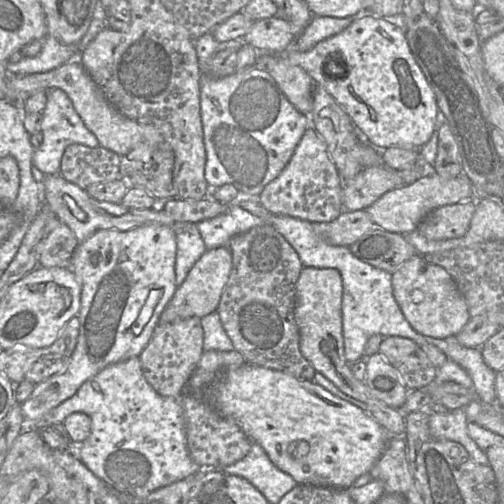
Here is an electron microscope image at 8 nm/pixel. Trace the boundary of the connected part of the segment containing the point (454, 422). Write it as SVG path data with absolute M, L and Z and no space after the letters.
M465 407L447 412L430 413L429 428L433 438L461 444L476 463L488 466L489 460L485 451L481 450L469 436L467 425Z

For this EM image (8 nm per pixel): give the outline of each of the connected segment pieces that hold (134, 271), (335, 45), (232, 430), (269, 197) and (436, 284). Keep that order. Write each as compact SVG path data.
M146 224L128 231L100 230L80 242L75 249L71 265L81 286L81 307L78 341L67 365L58 373L35 385L31 395L22 402L23 429L63 401L73 396L80 386L105 367L139 357L152 339L159 318L172 299L178 286L175 283L176 232L161 224Z
M369 11L364 12L361 15L347 17L354 17L355 20L343 31L323 41L320 41L309 51L300 52L293 48L290 48L285 53L281 53L278 55L284 56L291 64L304 69L305 72L313 80L316 87L321 87L325 89L348 114L355 128L362 134L364 134L371 144L382 149L388 147L420 149L430 139L434 130L436 129L436 116L438 113L438 107L432 88L428 84L422 70L412 56L404 34L404 27L395 23L391 23L385 18L375 16Z
M210 350L203 352L197 367L191 374L186 386L186 392L180 398L181 405L185 413L185 424L187 433L187 445L192 460L201 468L223 468L244 458L251 449L252 440L233 421L223 417L215 406L215 390L224 380L226 372L230 368L236 368L246 364L243 356L236 350L217 351Z
M308 127L283 171L265 186L259 195L270 213L286 215L311 223L329 223L344 211L342 180L328 153L325 142Z
M416 254L392 273L396 302L410 325L420 334L433 338L456 336L471 316L467 302L452 276L441 266L428 263Z

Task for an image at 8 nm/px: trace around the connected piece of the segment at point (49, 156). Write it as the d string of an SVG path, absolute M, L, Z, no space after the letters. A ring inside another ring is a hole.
M58 88L47 90L47 103L42 112L43 119L40 132L43 142L34 151L33 165L45 174L59 174L60 163L65 149L71 144L83 144L98 147L97 137L85 126L67 94Z

